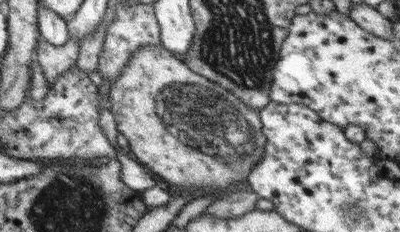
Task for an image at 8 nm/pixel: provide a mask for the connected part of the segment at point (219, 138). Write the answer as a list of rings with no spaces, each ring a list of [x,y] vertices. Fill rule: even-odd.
[[[146,45],[132,53],[120,77],[104,87],[104,97],[106,102],[110,102],[109,110],[117,130],[128,139],[129,154],[148,168],[158,181],[161,180],[161,185],[164,183],[164,187],[174,187],[174,191],[198,189],[210,194],[238,191],[247,184],[248,175],[267,149],[259,109],[248,106],[232,92],[194,73],[186,62],[162,45]]]

